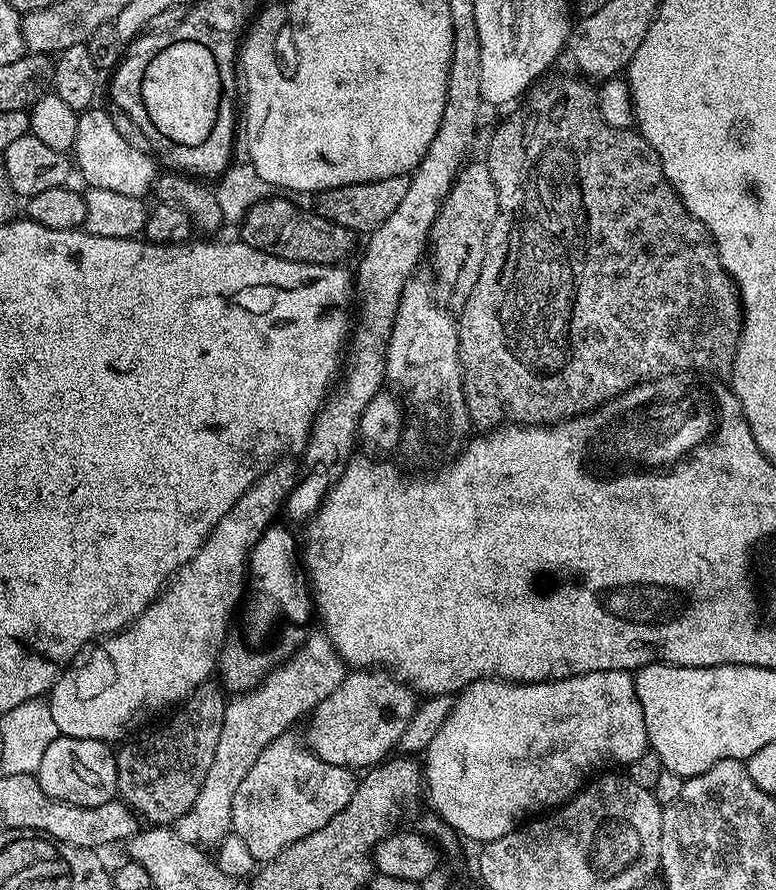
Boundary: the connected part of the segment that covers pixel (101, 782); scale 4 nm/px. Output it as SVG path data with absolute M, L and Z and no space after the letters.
M59 735L51 742L42 756L42 762L35 773L42 790L50 798L74 806L102 806L116 795L116 757L105 741L90 738L70 738Z

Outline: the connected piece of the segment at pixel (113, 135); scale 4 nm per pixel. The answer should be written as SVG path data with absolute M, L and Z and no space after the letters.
M93 106L79 113L78 134L74 138L71 155L74 157L78 172L84 175L85 185L102 190L114 190L118 194L147 197L146 194L148 192L149 195L158 175L158 169L156 169L158 164L144 148L143 150L135 148L116 129L115 122L99 106Z

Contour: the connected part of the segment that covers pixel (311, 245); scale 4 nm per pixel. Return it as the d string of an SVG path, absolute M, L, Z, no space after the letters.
M271 196L251 206L238 229L241 243L254 246L271 256L303 264L337 265L344 261L342 259L353 250L358 240L357 235L348 228L331 223L310 210L305 214L300 207L278 196Z

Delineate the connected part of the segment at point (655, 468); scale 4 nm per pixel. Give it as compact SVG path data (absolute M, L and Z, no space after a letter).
M695 365L663 367L660 372L652 372L652 376L640 376L640 380L632 380L628 388L616 388L612 396L604 396L604 400L596 400L596 404L588 404L588 408L580 408L580 412L568 412L568 416L556 416L556 420L503 420L497 432L508 432L508 428L531 428L538 430L554 430L568 428L568 424L588 424L588 432L584 432L584 440L580 440L580 472L584 476L596 480L596 484L612 484L612 480L624 476L672 476L680 464L688 464L688 460L696 460L696 452L705 441L720 436L722 430L722 414L728 412L732 404L734 412L740 412L745 431L752 436L752 444L756 444L756 452L760 449L760 439L752 429L750 413L746 411L746 397L742 389L736 388L736 376L732 367L714 370L697 368Z

